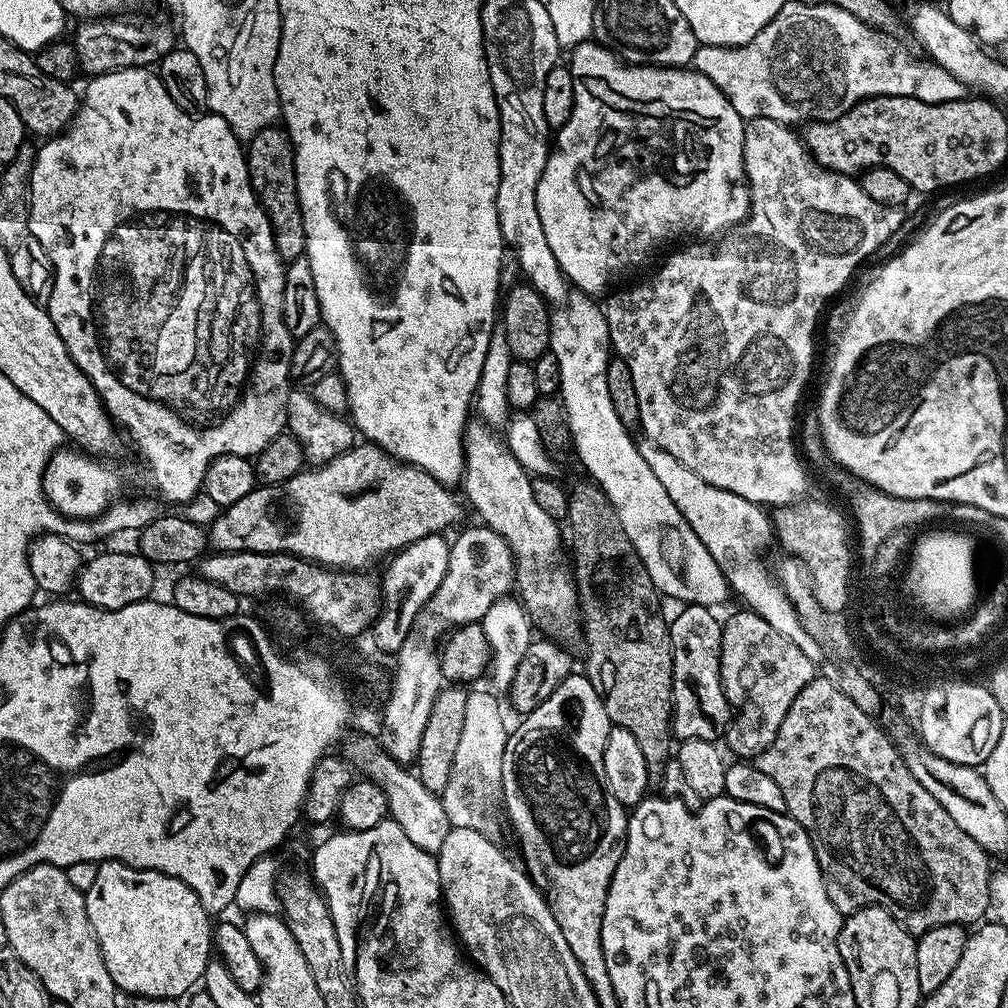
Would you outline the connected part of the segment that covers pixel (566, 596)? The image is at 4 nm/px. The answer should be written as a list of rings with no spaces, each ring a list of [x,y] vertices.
[[[472,418],[468,421],[468,426],[464,430],[464,475],[462,477],[462,489],[468,495],[468,500],[472,503],[472,508],[476,512],[480,512],[480,516],[483,523],[490,529],[499,534],[501,538],[510,546],[513,558],[516,559],[516,583],[515,587],[520,588],[518,593],[519,599],[523,603],[523,607],[530,617],[531,623],[535,625],[537,629],[541,628],[545,637],[551,638],[557,642],[568,642],[574,637],[574,624],[578,621],[578,597],[576,595],[576,582],[571,571],[568,572],[564,569],[562,563],[560,563],[560,528],[561,525],[554,518],[550,518],[550,514],[546,514],[546,510],[541,510],[538,507],[538,501],[534,499],[534,490],[532,489],[533,477],[525,470],[521,464],[519,464],[514,458],[514,454],[509,450],[507,443],[503,439],[500,440],[496,437],[497,433],[493,431],[483,420],[479,418]]]

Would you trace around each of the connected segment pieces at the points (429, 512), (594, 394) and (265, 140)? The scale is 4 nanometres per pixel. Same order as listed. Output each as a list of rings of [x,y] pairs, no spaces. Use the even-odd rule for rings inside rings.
[[[357,442],[350,450],[338,454],[330,462],[319,466],[309,467],[302,470],[294,478],[290,478],[281,484],[265,484],[252,488],[246,498],[241,498],[239,502],[234,502],[229,508],[223,509],[219,513],[220,517],[213,522],[212,528],[207,529],[208,543],[212,552],[285,552],[291,556],[301,556],[304,560],[309,560],[312,564],[321,564],[323,568],[335,568],[337,570],[364,570],[375,560],[391,557],[393,554],[405,548],[408,544],[418,542],[418,538],[427,536],[439,536],[447,533],[447,528],[451,524],[456,524],[460,520],[460,504],[456,501],[456,496],[451,487],[440,484],[426,470],[416,468],[412,464],[406,464],[402,460],[396,460],[386,450],[382,450],[376,444],[367,442]]]
[[[583,294],[569,295],[563,306],[551,313],[552,339],[550,351],[558,358],[560,371],[559,399],[564,406],[564,414],[568,421],[570,444],[576,447],[576,456],[585,468],[587,479],[592,480],[610,498],[610,506],[614,506],[614,514],[618,514],[618,522],[622,522],[622,530],[638,554],[642,566],[646,566],[646,574],[650,574],[650,582],[656,587],[661,597],[681,600],[681,605],[697,604],[715,609],[716,604],[724,604],[730,597],[728,579],[724,571],[714,562],[710,550],[702,546],[702,538],[694,534],[690,522],[682,518],[682,510],[674,506],[670,494],[666,494],[666,486],[658,482],[654,470],[642,458],[637,441],[632,441],[633,433],[614,414],[614,402],[610,402],[610,390],[606,386],[606,366],[610,359],[610,341],[608,339],[608,323],[604,317],[604,308],[596,305],[593,297]]]
[[[273,126],[263,128],[254,134],[246,144],[246,159],[248,162],[248,177],[252,189],[264,212],[274,234],[274,246],[280,259],[287,262],[297,260],[304,255],[306,246],[306,230],[302,210],[298,202],[298,186],[296,185],[296,154],[292,151],[292,140],[283,127]]]

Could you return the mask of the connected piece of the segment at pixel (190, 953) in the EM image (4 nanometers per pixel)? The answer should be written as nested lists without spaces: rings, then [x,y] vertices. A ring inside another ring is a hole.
[[[106,860],[98,863],[94,882],[88,892],[84,893],[84,898],[90,926],[97,938],[97,944],[101,948],[102,961],[105,962],[110,978],[113,979],[121,993],[129,992],[129,997],[132,998],[145,996],[159,1000],[176,1000],[187,997],[203,981],[204,971],[214,952],[214,924],[213,921],[208,921],[211,920],[210,913],[202,906],[198,894],[194,894],[194,890],[190,890],[190,886],[186,886],[186,882],[182,882],[170,874],[162,874],[149,868],[131,868],[128,864],[122,863],[121,860]]]

